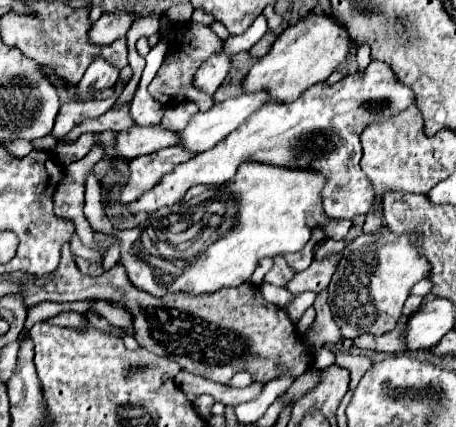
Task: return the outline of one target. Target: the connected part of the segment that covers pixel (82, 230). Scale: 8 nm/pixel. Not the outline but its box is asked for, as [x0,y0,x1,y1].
[54,144,106,256]

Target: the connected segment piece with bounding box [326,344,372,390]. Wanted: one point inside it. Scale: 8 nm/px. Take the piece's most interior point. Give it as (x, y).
(358, 365)

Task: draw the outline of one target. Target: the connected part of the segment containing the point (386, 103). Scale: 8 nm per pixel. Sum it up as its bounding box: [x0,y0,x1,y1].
[128,60,414,218]

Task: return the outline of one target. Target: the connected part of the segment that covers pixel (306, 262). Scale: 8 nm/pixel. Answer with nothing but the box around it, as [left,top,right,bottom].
[284,230,324,272]

